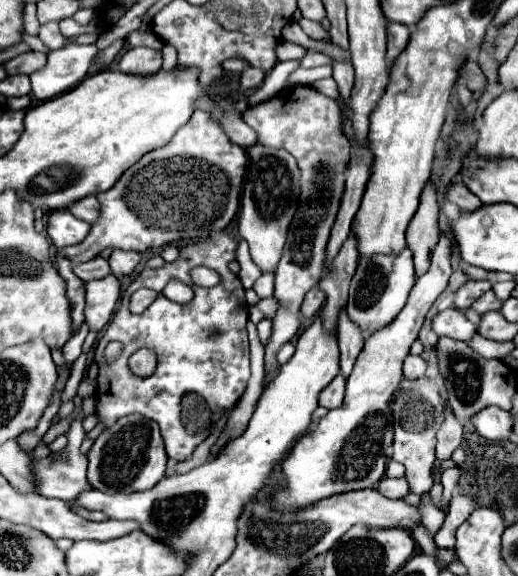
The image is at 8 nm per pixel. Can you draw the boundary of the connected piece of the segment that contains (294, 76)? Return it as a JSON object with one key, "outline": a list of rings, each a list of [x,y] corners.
{"outline":[[[319,66],[311,69],[299,67],[289,77],[286,87],[312,85],[315,81],[332,76],[331,66]]]}

